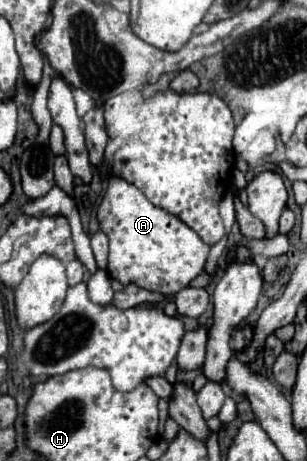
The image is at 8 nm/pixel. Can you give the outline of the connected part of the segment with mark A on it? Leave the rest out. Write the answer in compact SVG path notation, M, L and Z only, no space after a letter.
M103 109L87 111L83 123L91 165L99 169L99 175L103 175L103 179L109 179L107 193L97 209L99 229L109 237L109 275L121 285L135 283L143 289L159 291L165 295L179 293L203 271L209 255L209 245L205 245L199 235L179 217L161 207L155 207L135 185L127 183L111 171L111 165L105 159L109 135Z

